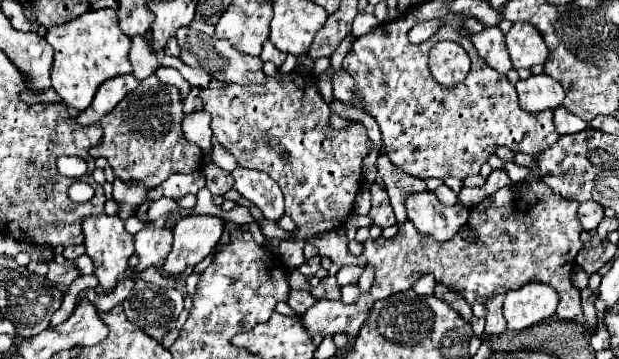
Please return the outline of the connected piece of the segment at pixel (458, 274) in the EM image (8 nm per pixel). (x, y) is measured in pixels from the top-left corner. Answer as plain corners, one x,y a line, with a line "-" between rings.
537,159
535,167
529,167
529,175
523,181
495,191
495,195
489,195
489,199
483,199
469,209
467,229
473,231
475,241
467,241
457,233
447,243
435,243
431,235
415,231
415,225
409,219
391,239
367,239
363,243
363,257
375,269
375,281
369,293
363,293
353,305
343,305
341,301
317,301
301,315
305,331
311,335
347,333
355,337
377,299
411,289
411,285
425,273
431,273
437,283
459,293
469,305
487,303
499,293
507,293
509,289
539,279
539,283
545,283
559,293
559,319
585,323
581,293
569,279
575,269
575,255
583,247
579,239
583,229
577,219
579,203
555,195
535,171
539,171

